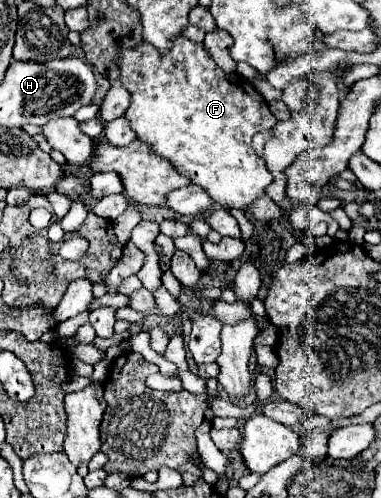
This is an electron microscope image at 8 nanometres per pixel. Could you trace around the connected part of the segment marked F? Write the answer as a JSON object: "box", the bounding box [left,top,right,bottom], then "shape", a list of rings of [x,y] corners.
{"box":[118,37,276,211],"shape":[[[184,37],[174,41],[174,49],[166,57],[160,57],[150,43],[142,43],[136,49],[122,51],[118,65],[122,69],[120,83],[132,93],[126,117],[130,119],[138,139],[144,139],[156,155],[170,159],[180,173],[188,175],[192,183],[204,187],[210,197],[226,209],[248,211],[256,199],[266,195],[272,175],[264,159],[254,153],[250,139],[256,133],[266,131],[266,127],[274,127],[276,117],[270,113],[268,103],[248,79],[242,75],[238,79],[238,73],[222,75],[222,69],[210,59],[204,45],[192,43]]]}

